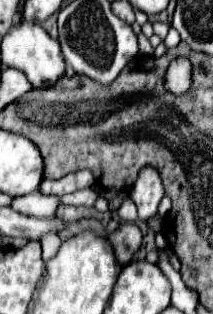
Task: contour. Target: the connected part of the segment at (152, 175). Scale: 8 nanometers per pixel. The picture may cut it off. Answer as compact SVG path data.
M144 168L136 180L136 184L130 188L130 198L138 206L138 218L140 222L148 222L158 214L158 204L164 196L160 174L154 168Z

